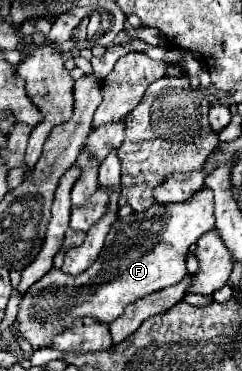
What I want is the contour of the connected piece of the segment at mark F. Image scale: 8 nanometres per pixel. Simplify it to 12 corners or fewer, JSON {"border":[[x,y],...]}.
{"border":[[206,186],[118,218],[78,276],[50,268],[22,296],[34,350],[90,316],[184,280],[214,228]]}

